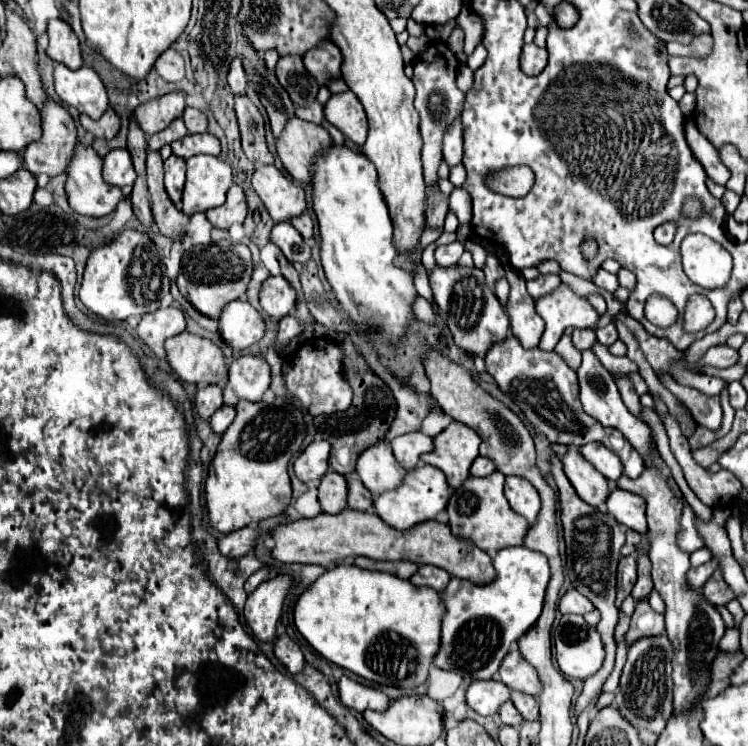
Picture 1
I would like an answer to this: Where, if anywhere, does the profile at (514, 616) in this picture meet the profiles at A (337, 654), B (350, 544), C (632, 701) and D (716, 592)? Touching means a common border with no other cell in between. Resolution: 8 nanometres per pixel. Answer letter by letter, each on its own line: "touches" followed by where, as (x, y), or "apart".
A: touches (441, 628)
B: touches (479, 582)
C: apart
D: apart

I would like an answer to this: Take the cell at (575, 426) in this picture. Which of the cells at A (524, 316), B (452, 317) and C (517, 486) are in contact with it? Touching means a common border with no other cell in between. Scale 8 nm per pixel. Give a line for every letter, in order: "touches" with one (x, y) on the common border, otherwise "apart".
A: touches (522, 344)
B: touches (497, 343)
C: apart

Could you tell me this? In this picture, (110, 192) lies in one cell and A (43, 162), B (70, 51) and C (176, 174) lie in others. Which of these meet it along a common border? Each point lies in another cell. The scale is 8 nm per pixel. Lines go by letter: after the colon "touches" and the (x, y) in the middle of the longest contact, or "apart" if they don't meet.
A: touches (72, 156)
B: apart
C: apart

